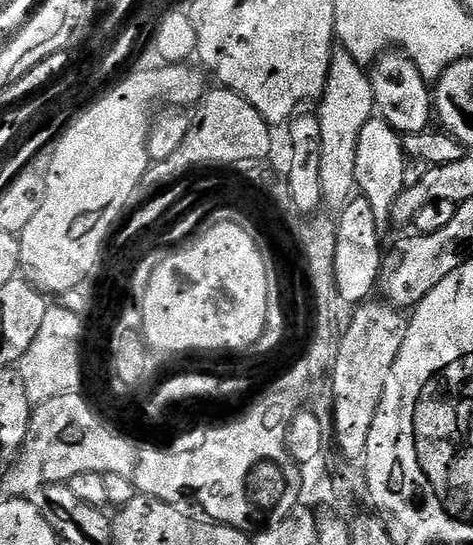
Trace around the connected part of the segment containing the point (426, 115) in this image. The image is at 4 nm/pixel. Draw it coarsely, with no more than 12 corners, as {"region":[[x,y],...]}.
{"region":[[379,53],[378,115],[404,137],[428,131],[433,92],[407,55]]}

